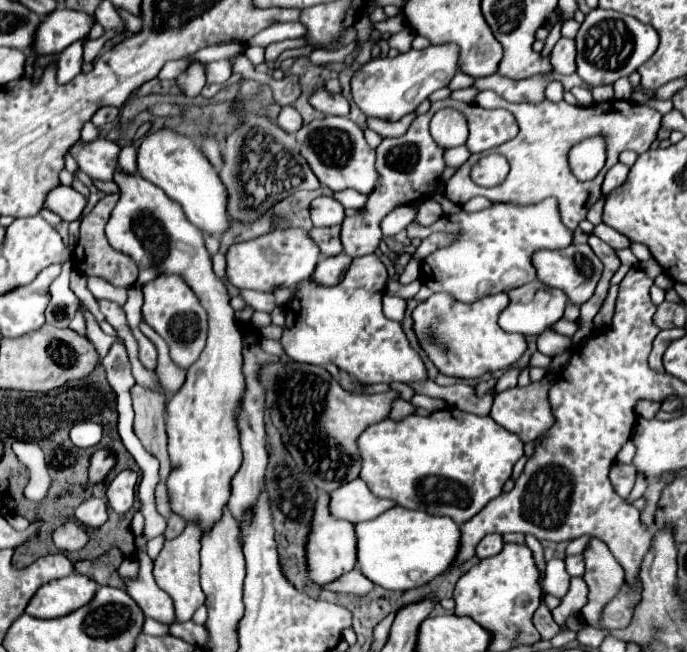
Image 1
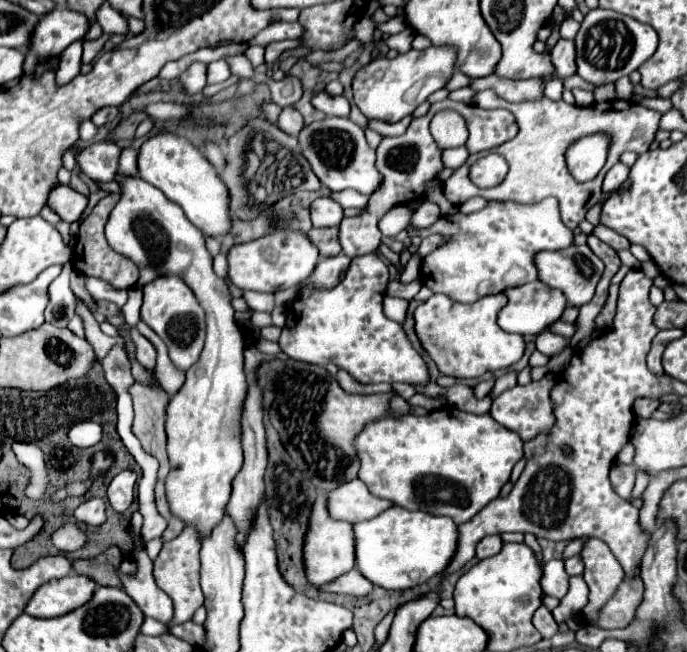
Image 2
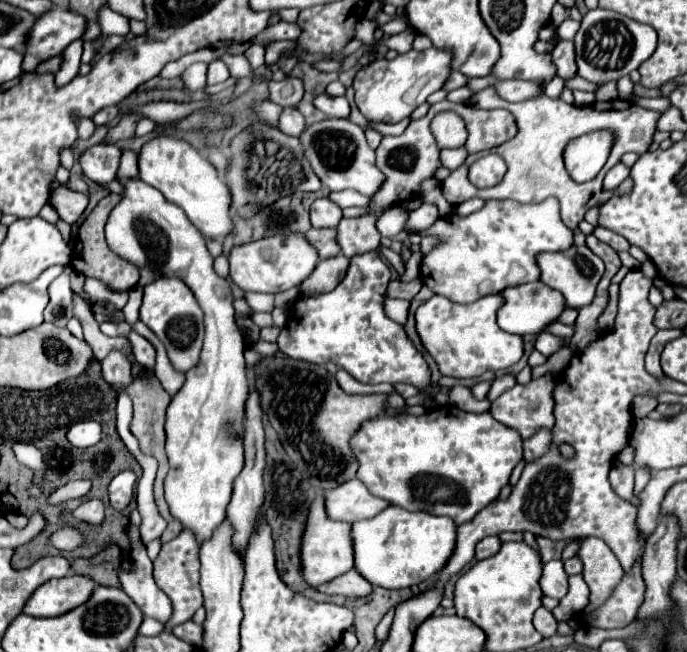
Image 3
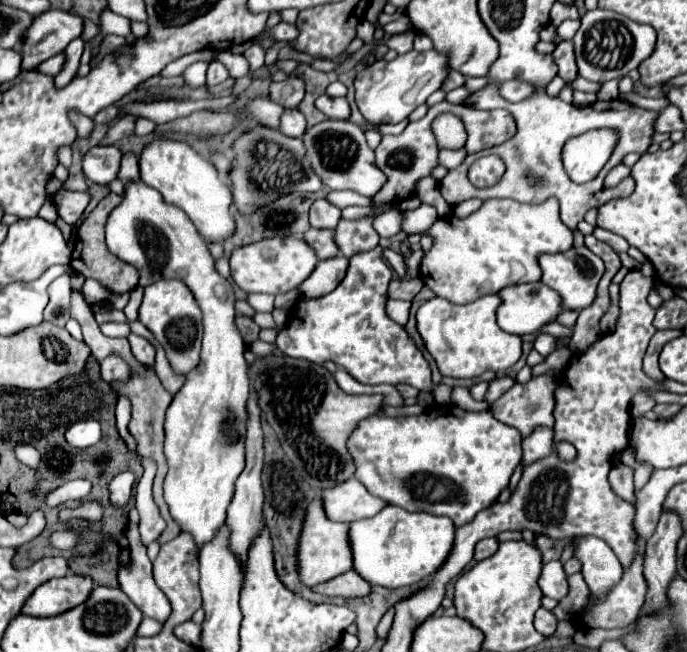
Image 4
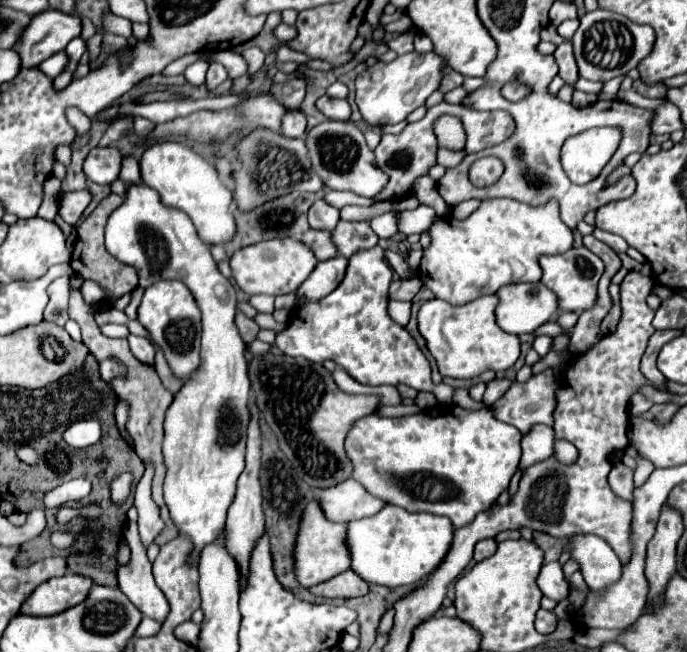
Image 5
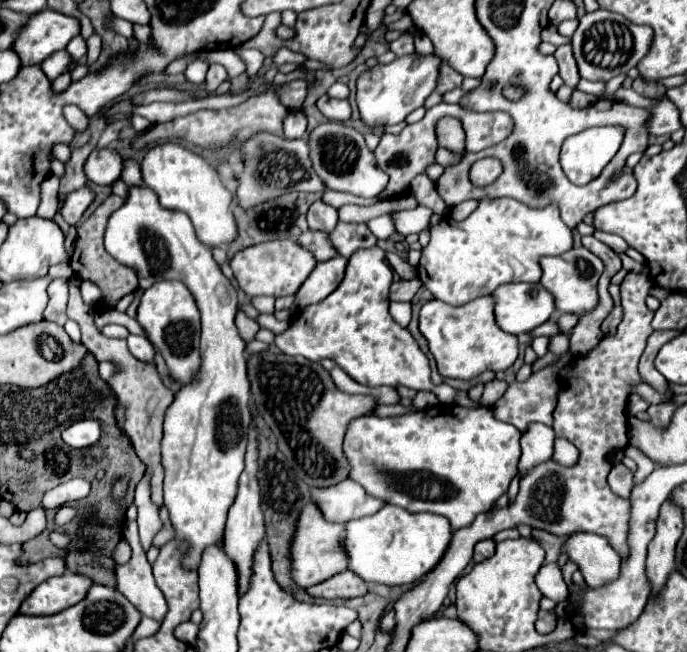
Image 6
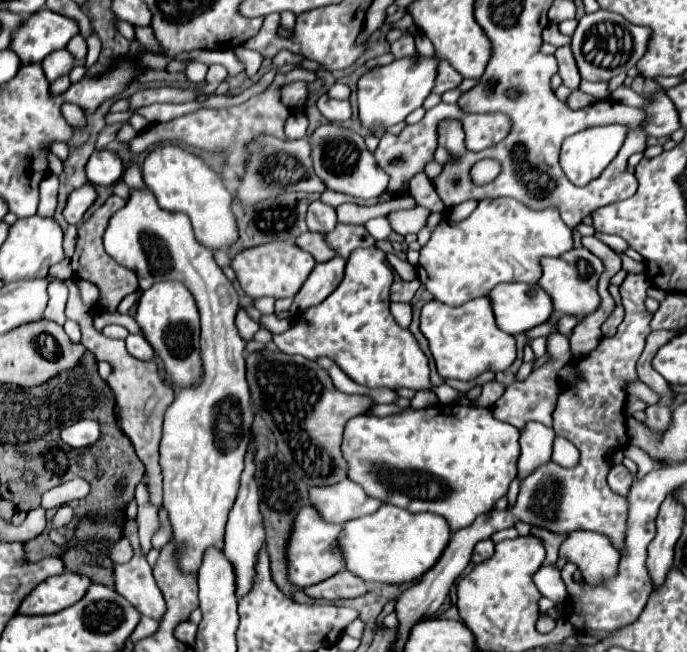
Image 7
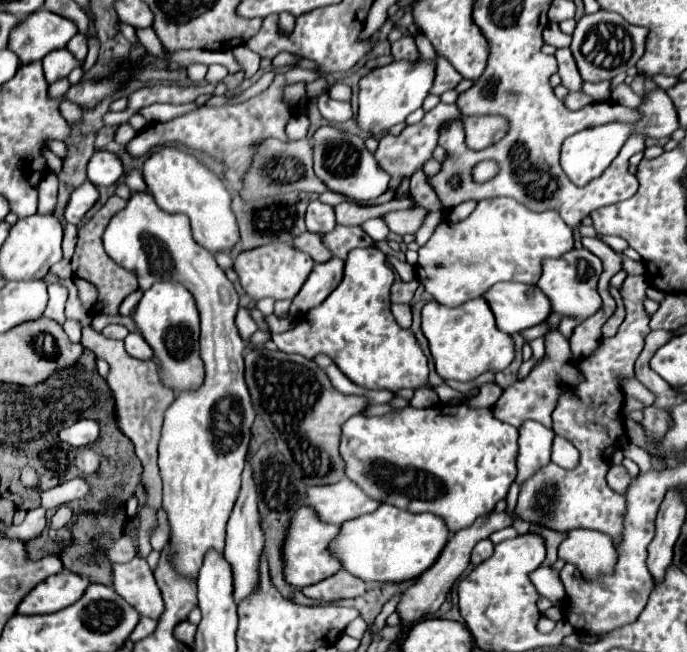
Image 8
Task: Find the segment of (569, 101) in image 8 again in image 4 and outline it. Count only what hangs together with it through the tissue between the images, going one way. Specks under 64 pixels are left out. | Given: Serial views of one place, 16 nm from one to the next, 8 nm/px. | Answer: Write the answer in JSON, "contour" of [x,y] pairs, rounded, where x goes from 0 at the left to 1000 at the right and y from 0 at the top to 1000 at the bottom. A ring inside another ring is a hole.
{"contour":[[[836,138],[836,163],[841,166],[850,166],[850,163],[859,163],[868,156],[868,144],[856,144],[856,141],[844,141],[844,138]]]}

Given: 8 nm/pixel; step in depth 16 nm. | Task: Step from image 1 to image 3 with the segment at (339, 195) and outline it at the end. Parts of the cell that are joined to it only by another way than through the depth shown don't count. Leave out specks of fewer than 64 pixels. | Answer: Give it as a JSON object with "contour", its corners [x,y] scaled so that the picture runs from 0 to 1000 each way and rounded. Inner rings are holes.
{"contour":[[[515,291],[485,293],[479,298],[479,305],[493,314],[498,321],[505,317],[534,317],[539,305],[530,302]]]}

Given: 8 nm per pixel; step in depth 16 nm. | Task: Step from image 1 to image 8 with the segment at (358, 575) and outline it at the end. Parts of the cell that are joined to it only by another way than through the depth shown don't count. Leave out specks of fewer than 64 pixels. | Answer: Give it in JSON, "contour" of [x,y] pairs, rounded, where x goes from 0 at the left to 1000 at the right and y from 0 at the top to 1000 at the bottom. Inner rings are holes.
{"contour":[[[492,874],[480,887],[445,899],[437,905],[451,920],[469,920],[469,923],[489,923],[498,917],[518,917],[533,908],[533,893],[521,890],[518,883],[509,883],[501,874]]]}

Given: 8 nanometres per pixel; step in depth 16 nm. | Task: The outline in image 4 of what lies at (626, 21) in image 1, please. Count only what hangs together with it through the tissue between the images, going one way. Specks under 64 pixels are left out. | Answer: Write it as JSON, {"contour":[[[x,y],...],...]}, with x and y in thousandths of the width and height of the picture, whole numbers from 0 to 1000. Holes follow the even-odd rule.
{"contour":[[[868,12],[850,21],[850,28],[844,31],[844,46],[838,49],[833,64],[836,64],[838,98],[841,98],[841,117],[879,129],[891,120],[911,117],[937,89],[943,89],[955,67],[955,49],[952,43],[926,37],[900,18]]]}

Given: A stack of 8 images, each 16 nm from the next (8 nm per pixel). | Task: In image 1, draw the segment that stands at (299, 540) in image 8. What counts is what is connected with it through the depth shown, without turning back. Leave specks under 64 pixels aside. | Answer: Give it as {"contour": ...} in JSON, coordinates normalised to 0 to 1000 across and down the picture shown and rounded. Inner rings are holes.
{"contour":[[[466,755],[454,788],[454,816],[448,816],[448,834],[445,834],[445,865],[448,865],[448,887],[463,899],[489,890],[492,883],[512,874],[518,865],[515,807],[504,798],[489,798],[480,791],[475,755]]]}

